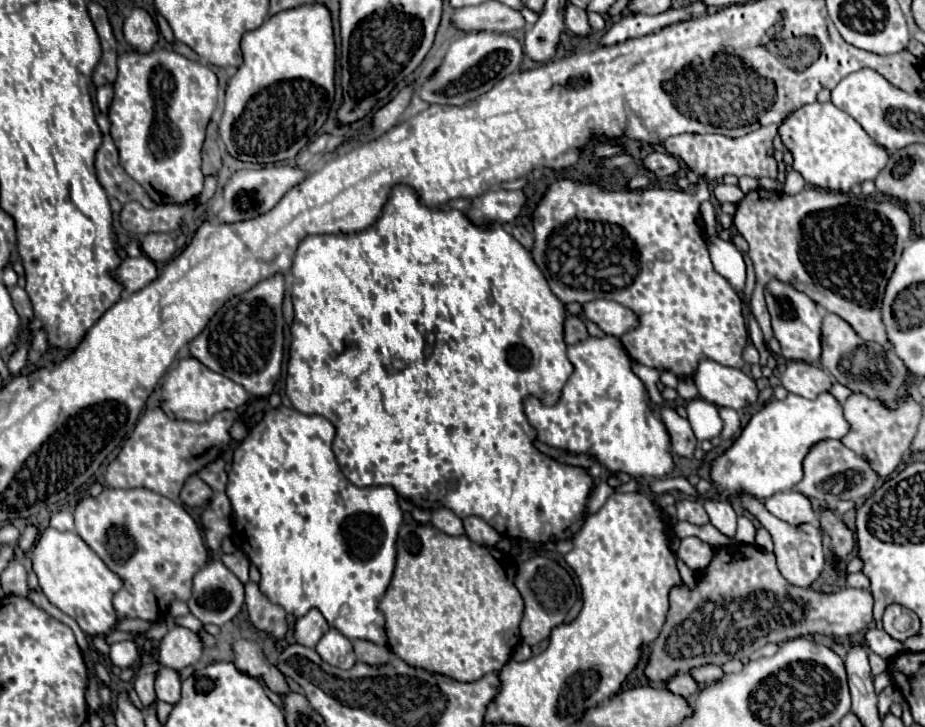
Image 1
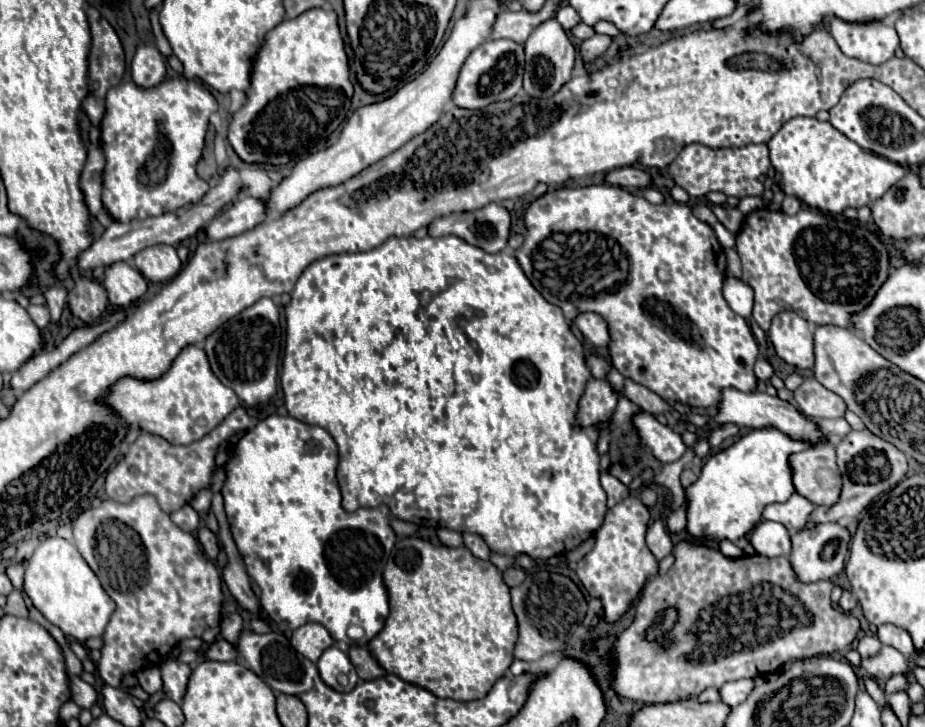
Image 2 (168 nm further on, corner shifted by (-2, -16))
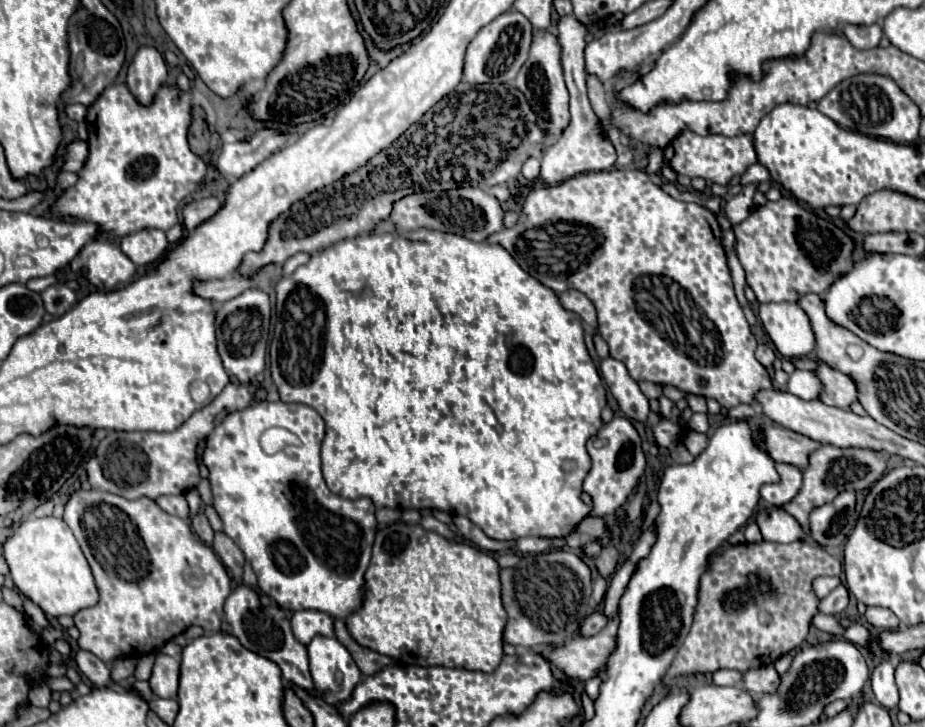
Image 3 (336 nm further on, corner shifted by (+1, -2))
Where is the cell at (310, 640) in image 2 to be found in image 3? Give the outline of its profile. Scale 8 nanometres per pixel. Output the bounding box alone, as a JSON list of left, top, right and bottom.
[292,610,334,646]

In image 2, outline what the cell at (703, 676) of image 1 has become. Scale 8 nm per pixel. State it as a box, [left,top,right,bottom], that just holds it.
[721,680,755,706]

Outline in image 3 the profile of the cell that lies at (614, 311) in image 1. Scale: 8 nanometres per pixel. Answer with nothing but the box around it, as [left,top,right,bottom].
[560,290,598,328]

